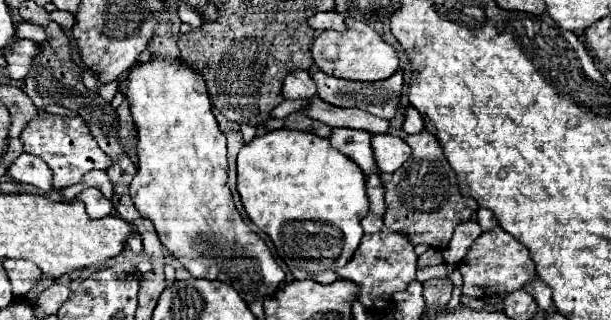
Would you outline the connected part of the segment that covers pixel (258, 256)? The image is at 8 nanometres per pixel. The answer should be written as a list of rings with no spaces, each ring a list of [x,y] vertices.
[[[151,54],[119,80],[119,90],[129,100],[131,116],[137,126],[137,174],[129,184],[131,198],[141,216],[155,224],[161,244],[179,260],[193,278],[207,278],[231,284],[245,302],[269,298],[283,286],[285,272],[273,260],[267,244],[241,220],[227,186],[227,148],[225,136],[211,112],[211,100],[203,76],[181,58]]]

